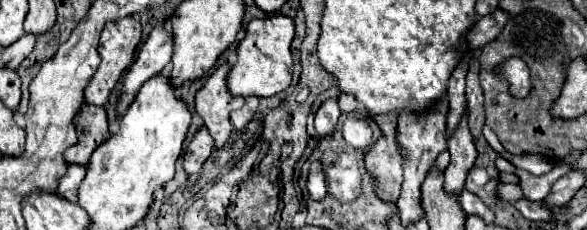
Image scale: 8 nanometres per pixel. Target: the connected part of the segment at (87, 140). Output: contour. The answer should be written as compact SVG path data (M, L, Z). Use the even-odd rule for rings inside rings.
M84 103L80 107L80 113L76 113L76 131L78 131L78 143L64 151L64 159L68 163L86 165L92 151L108 137L108 121L106 111L96 105Z

